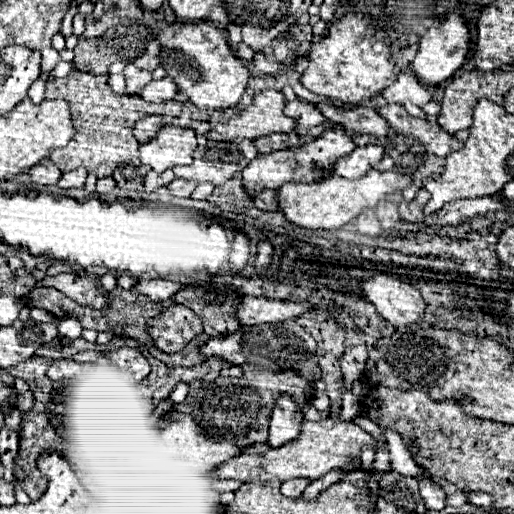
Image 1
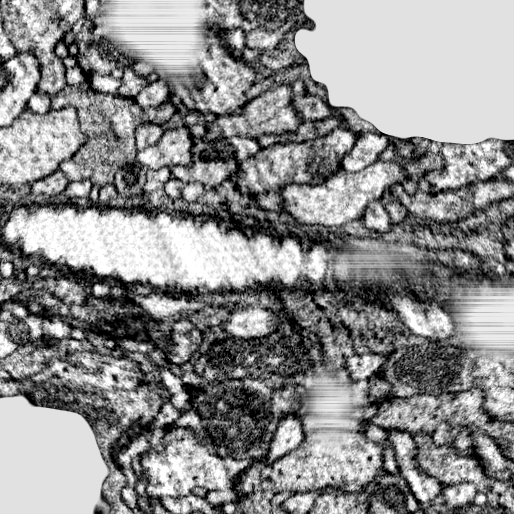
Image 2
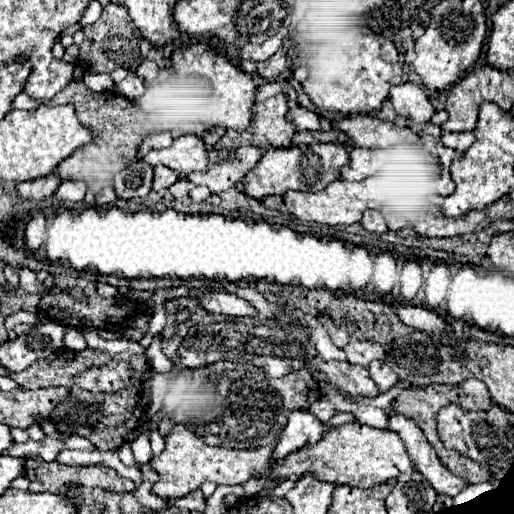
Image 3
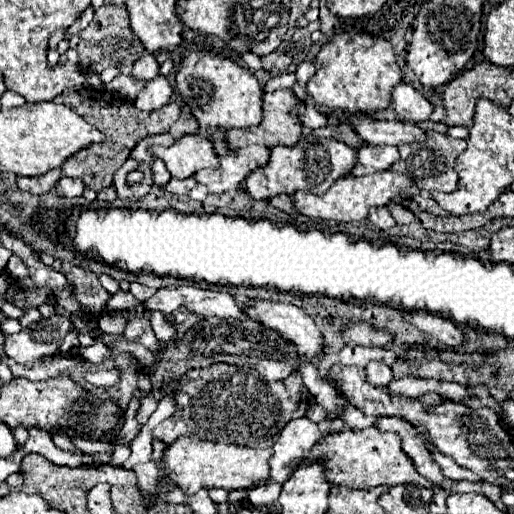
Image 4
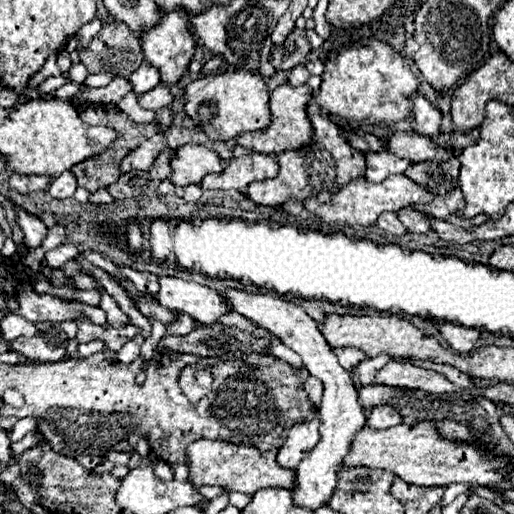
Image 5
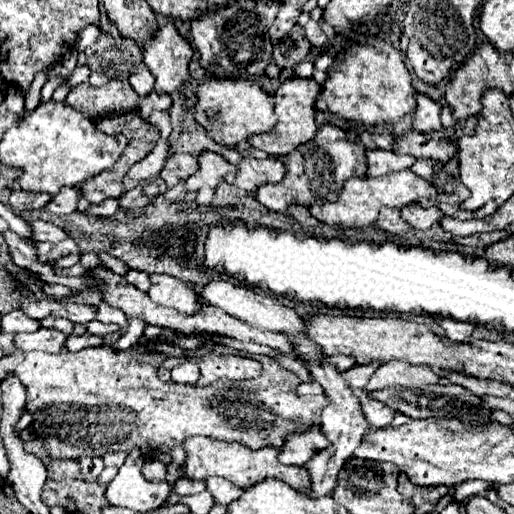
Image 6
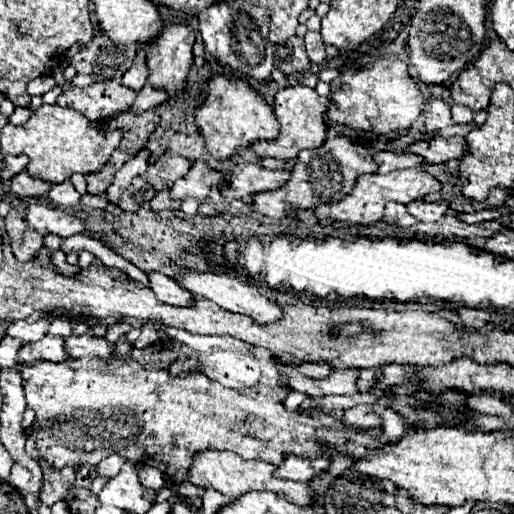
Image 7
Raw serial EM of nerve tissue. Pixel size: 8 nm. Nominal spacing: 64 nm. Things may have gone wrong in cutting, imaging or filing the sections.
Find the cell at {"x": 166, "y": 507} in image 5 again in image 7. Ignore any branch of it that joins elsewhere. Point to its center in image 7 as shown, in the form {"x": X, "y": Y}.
{"x": 125, "y": 491}

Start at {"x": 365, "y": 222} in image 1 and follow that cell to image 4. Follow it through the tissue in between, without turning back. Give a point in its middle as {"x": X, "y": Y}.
{"x": 380, "y": 217}

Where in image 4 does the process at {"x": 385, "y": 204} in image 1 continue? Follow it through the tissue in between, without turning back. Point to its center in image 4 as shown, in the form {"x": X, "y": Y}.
{"x": 404, "y": 217}

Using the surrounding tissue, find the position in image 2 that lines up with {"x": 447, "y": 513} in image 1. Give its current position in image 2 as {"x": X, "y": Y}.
{"x": 436, "y": 511}

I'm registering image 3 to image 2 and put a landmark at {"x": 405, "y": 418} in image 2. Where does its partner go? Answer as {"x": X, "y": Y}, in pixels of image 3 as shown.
{"x": 411, "y": 411}

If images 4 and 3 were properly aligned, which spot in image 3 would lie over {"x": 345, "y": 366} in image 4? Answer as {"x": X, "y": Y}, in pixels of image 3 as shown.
{"x": 349, "y": 361}

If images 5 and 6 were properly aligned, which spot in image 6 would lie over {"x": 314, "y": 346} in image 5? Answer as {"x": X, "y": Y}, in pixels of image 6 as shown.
{"x": 313, "y": 351}

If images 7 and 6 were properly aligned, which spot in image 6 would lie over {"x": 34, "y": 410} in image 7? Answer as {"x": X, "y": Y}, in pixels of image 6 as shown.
{"x": 35, "y": 405}

